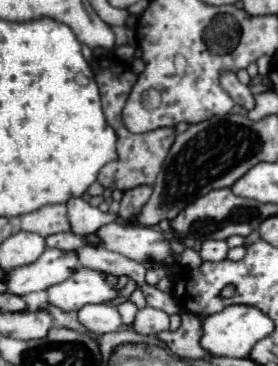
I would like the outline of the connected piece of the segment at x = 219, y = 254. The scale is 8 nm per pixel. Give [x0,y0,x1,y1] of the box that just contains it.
[200,240,228,262]

